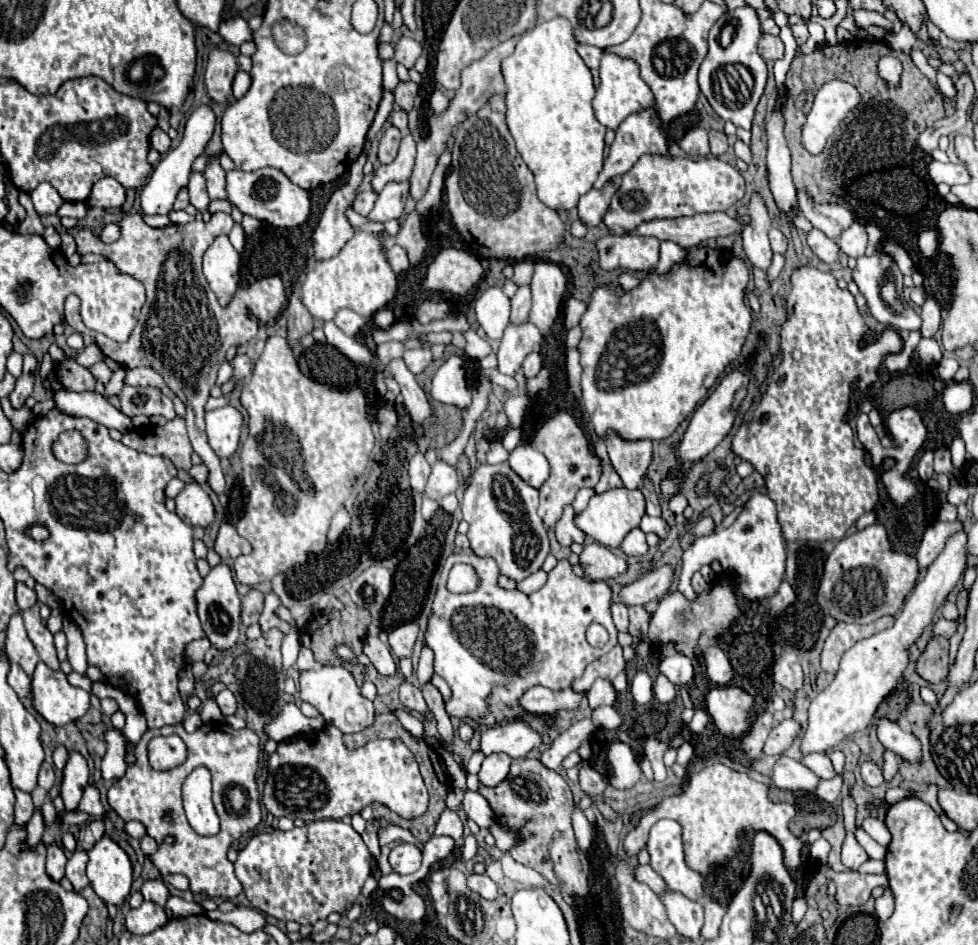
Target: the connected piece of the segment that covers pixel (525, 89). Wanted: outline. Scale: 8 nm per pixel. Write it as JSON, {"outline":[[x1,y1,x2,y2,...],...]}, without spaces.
{"outline":[[553,18,549,22,537,24,533,30,525,32,515,46,515,52,503,60,503,76,505,76,505,104,507,104,507,126,515,140,517,152,527,164,527,168,535,176,537,198,553,208,555,212,575,208,577,200,593,188,597,174,603,166,603,138,605,126,597,122,591,100,595,96,593,76,585,62,577,54,577,42,573,38,573,28,565,18]]}

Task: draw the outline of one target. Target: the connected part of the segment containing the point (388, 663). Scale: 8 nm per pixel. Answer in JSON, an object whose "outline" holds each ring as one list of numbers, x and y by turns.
{"outline":[[369,636,369,638,365,640,363,652,365,652,365,656,371,660,371,664,373,664,381,674,385,674,385,676,395,676,395,674,397,674,393,656,391,656,387,644,385,644,379,636]]}

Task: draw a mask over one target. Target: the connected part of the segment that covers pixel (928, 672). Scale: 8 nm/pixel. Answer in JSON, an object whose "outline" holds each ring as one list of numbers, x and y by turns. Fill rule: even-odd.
{"outline":[[933,636,923,650,923,654,917,658,917,674,931,682,943,682,949,674,949,640,943,636]]}

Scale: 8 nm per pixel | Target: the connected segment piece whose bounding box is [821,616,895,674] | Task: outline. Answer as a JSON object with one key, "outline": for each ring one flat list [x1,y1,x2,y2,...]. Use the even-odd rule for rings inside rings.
{"outline":[[881,616,877,622,871,624,847,624,847,622,837,622,831,634,827,636,823,650,821,650,821,668,825,672,835,674,839,668,839,660,843,652,847,652,857,640,869,638,881,630,887,630,893,626,895,616]]}

